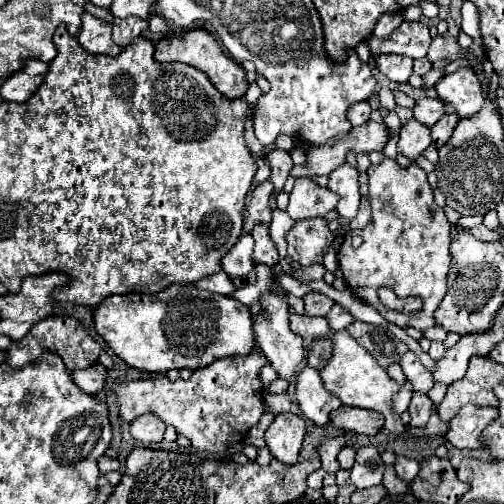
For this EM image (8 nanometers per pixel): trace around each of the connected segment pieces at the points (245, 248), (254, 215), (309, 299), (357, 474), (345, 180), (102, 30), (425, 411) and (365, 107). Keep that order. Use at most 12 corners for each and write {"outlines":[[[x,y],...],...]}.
{"outlines":[[[241,236],[222,258],[223,272],[245,278],[253,238]],[[261,182],[245,210],[243,234],[271,222],[273,184]],[[321,292],[303,296],[309,316],[327,316],[335,304]],[[375,446],[357,450],[351,482],[357,490],[381,484],[383,460]],[[341,166],[327,188],[339,194],[339,222],[349,224],[359,208],[359,172]],[[83,14],[77,40],[89,54],[117,56],[111,24]],[[413,394],[409,426],[423,428],[433,406],[425,394]],[[357,102],[347,110],[349,122],[361,126],[369,120],[369,102]]]}

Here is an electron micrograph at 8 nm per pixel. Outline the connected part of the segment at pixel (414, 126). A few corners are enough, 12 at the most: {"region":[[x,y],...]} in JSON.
{"region":[[417,120],[403,124],[397,152],[415,160],[431,144]]}

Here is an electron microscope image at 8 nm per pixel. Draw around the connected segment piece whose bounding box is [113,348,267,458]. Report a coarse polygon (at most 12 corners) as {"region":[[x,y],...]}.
{"region":[[259,348],[189,380],[119,382],[119,418],[153,412],[228,456],[263,414]]}

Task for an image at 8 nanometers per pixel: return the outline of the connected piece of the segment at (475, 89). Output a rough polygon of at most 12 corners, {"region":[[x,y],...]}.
{"region":[[465,66],[435,84],[459,118],[485,102],[477,74]]}

